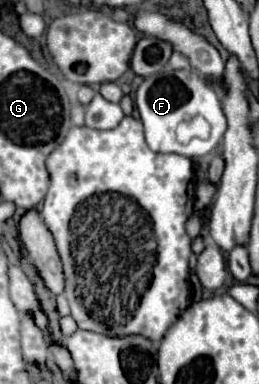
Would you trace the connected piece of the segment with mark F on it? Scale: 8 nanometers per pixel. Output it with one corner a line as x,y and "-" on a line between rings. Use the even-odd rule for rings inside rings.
167,69
163,73
143,79
143,83
137,87
137,93
135,93
135,105
139,111
141,123
145,127
147,145
157,153
203,157
203,155
209,155
219,145
223,133
227,131
227,119
221,109
221,101
215,87
203,75
197,75
193,69
181,69
181,71
-
195,115
201,115
211,123
211,137
207,141
191,139
187,145
181,145
175,139
175,129
179,123
191,121

